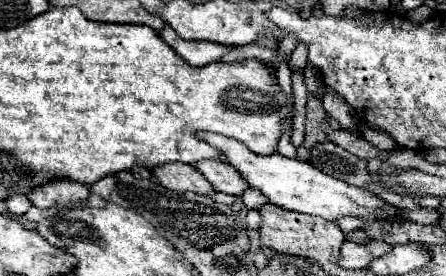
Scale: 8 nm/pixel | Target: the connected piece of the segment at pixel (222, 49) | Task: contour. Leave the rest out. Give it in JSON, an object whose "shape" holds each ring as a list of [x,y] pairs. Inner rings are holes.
{"shape":[[[168,24],[162,30],[162,40],[166,44],[170,44],[174,48],[174,52],[178,52],[188,64],[192,66],[206,66],[212,62],[222,60],[224,54],[228,54],[232,48],[224,46],[224,44],[214,44],[214,42],[192,42],[192,40],[182,40]]]}

